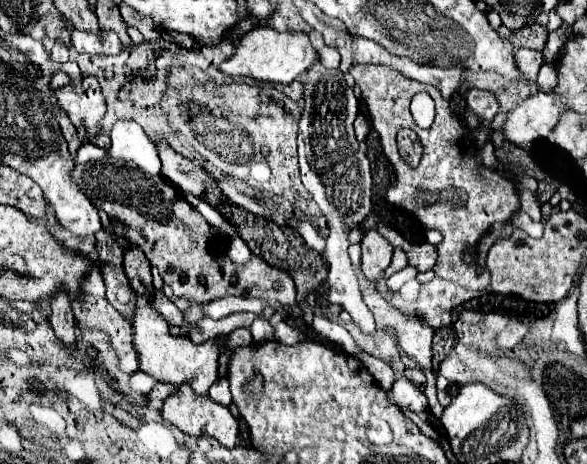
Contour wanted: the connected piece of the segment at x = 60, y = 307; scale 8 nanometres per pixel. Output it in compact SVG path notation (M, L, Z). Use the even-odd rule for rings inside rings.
M60 290L52 296L50 302L52 308L52 316L50 316L50 324L56 332L56 336L66 344L66 346L74 346L76 342L76 334L74 334L74 316L72 316L72 306L70 306L70 296L68 292Z

